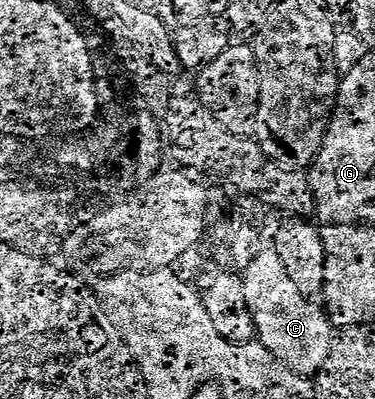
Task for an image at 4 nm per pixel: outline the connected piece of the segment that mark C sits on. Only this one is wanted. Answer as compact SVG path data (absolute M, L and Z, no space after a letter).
M273 247L256 254L241 273L244 282L244 298L248 298L248 310L252 310L254 330L257 339L284 366L296 370L301 376L315 377L318 371L328 362L332 325L330 317L315 301L304 298L300 289L288 278L284 262Z

